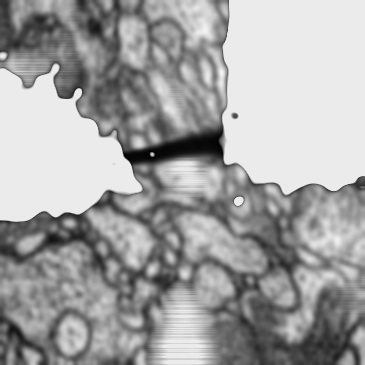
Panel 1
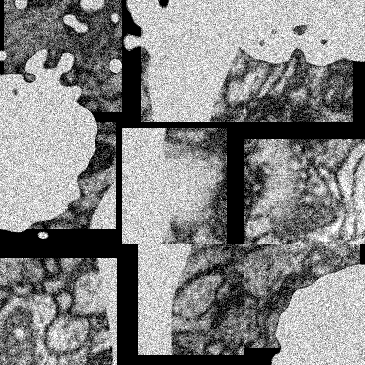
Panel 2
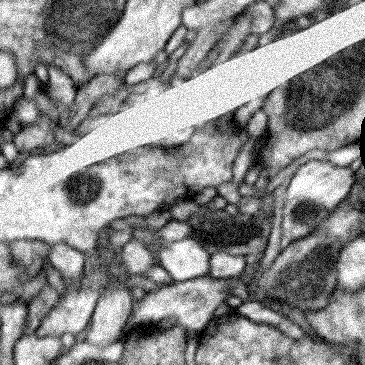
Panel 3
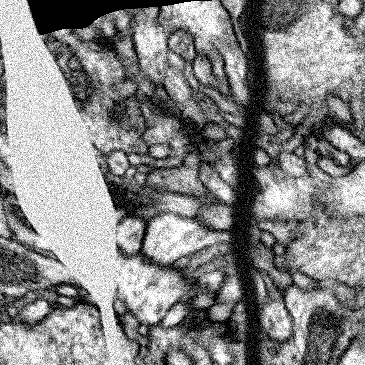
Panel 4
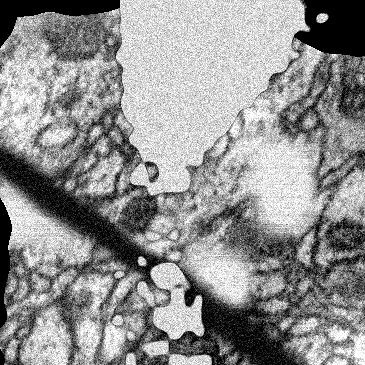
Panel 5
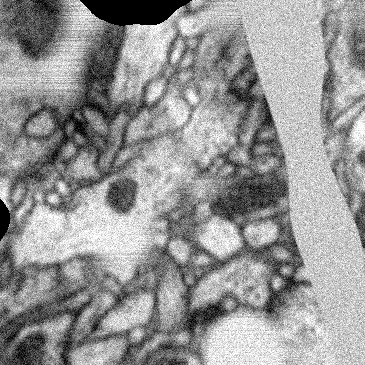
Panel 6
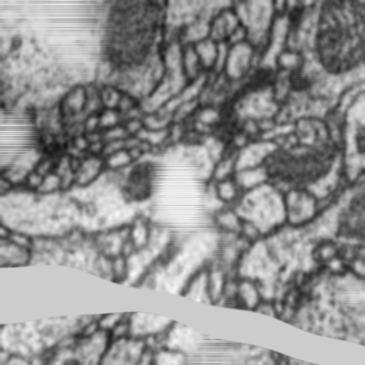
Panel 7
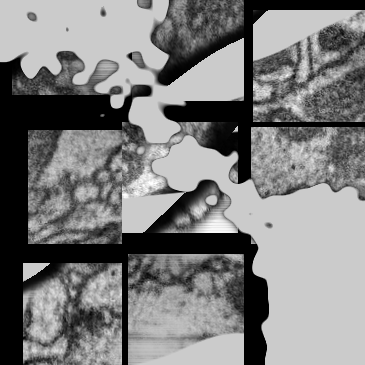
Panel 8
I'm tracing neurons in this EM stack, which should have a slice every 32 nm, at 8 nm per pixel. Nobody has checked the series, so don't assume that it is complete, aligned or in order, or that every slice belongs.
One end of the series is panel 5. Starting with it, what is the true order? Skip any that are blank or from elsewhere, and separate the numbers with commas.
5, 6, 3, 8, 2, 7, 4, 1

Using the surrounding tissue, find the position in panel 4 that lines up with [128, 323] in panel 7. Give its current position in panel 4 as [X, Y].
[267, 288]

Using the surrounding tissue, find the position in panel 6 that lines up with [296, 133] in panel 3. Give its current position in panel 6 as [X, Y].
[359, 73]

